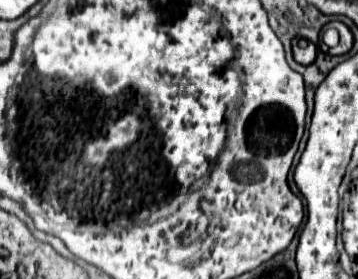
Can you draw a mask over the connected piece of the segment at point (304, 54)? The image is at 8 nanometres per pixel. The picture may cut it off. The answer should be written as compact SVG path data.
M294 39L292 41L292 55L294 55L294 59L300 65L310 65L316 59L316 45L314 43L308 43L306 47L300 47L298 45L298 39Z

